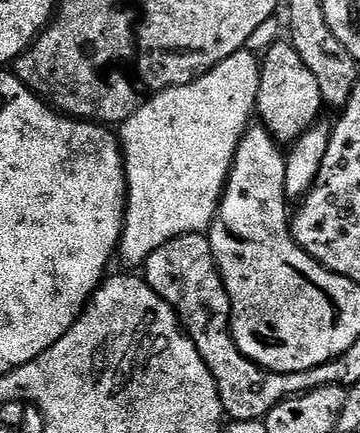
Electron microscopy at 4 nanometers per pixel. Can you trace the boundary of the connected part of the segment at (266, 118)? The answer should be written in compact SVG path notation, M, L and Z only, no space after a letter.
M290 42L275 44L267 53L262 53L259 69L259 89L255 95L255 112L261 119L262 127L267 133L278 140L280 145L294 144L309 126L320 119L325 105L321 98L321 86L317 86L317 78L313 78L313 70L301 62L301 54Z

